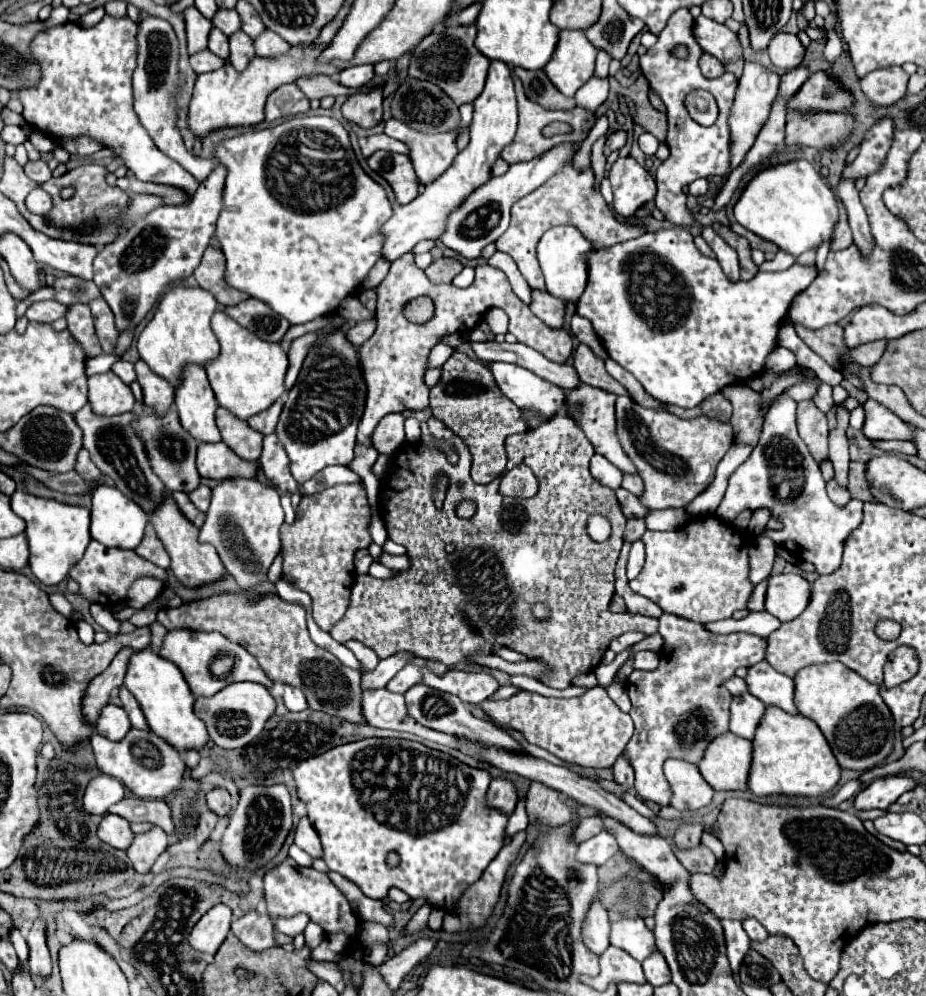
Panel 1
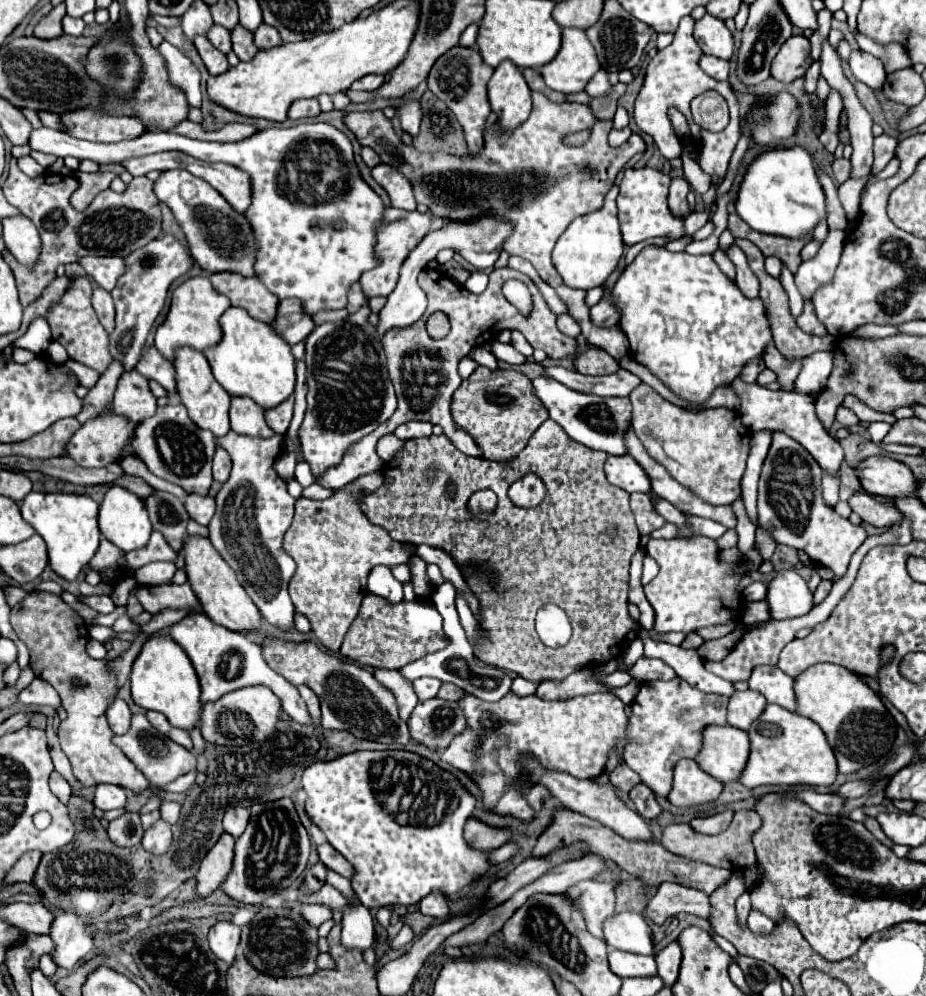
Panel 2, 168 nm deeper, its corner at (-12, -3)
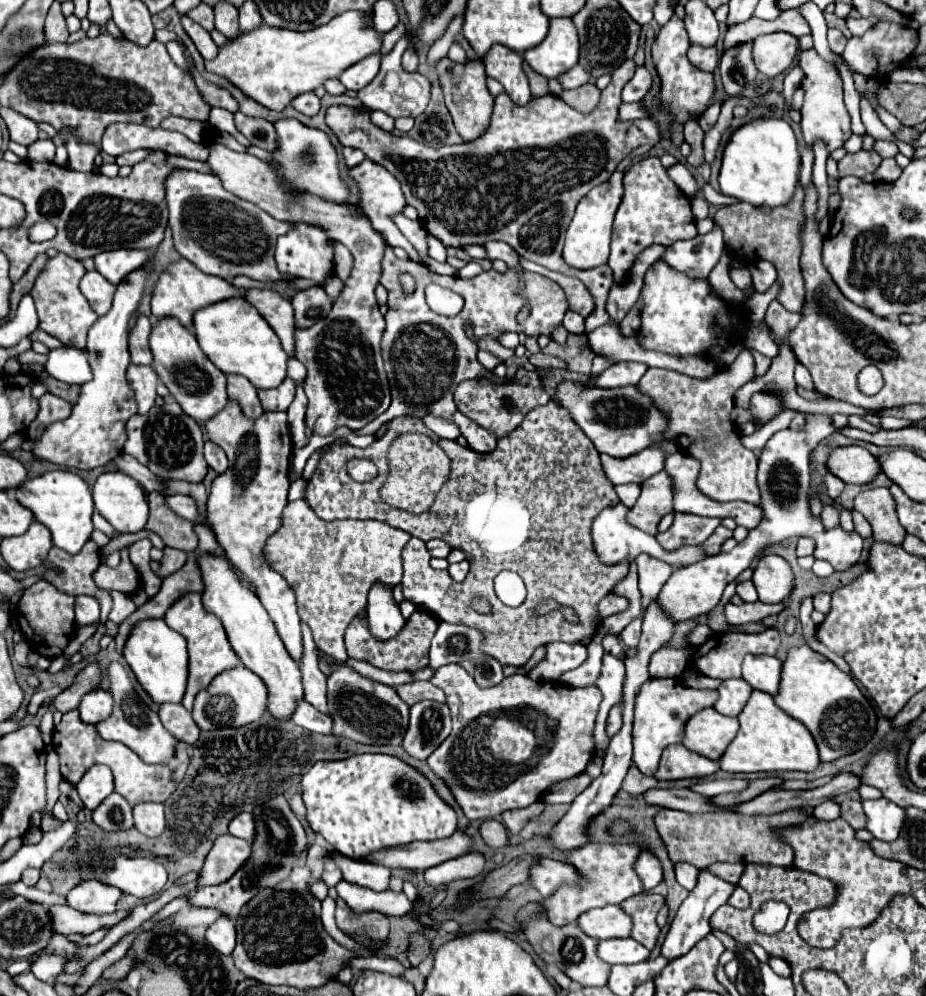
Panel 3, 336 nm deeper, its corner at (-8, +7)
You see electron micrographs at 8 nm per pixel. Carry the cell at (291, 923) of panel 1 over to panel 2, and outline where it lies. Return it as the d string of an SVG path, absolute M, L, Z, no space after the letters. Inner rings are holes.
M303 904L301 912L303 918L313 926L321 926L325 920L331 918L331 908L327 908L325 904Z

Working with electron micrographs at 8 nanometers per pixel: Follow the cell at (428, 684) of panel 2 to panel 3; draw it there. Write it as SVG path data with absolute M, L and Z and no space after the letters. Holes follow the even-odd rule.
M447 664L435 670L429 680L447 692L447 706L453 716L453 732L427 758L429 766L449 784L457 804L469 820L483 820L499 816L505 810L531 806L541 798L545 788L553 782L581 774L593 758L595 718L603 694L599 688L573 688L561 682L533 682L523 674L505 676L495 688L477 688L475 680L459 664Z

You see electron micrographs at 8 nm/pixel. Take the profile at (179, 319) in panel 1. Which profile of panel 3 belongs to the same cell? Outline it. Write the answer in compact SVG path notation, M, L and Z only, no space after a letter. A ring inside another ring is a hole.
M181 258L179 262L173 262L165 268L165 272L161 274L159 282L155 284L155 290L153 290L153 300L151 300L151 314L161 320L161 318L167 318L167 316L173 316L177 318L185 328L193 330L193 314L199 310L199 308L205 308L205 306L211 306L215 302L221 302L221 300L227 300L231 296L239 296L241 292L235 290L227 280L223 278L215 278L211 274L205 274L201 272L195 264L191 264L189 260Z

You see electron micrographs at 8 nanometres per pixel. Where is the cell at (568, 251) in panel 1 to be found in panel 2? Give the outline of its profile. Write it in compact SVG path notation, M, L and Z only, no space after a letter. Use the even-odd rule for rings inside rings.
M613 184L605 196L603 208L599 208L599 212L595 210L591 214L577 218L575 222L571 222L571 226L559 238L559 242L553 250L553 264L567 286L581 288L581 290L601 286L611 276L611 272L617 268L619 258L625 252L623 240L621 240L621 230L619 230L617 204L615 204L617 194L619 194L619 186Z

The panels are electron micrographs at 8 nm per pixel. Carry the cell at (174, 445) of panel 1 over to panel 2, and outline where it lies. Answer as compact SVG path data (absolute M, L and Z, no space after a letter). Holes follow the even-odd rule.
M171 404L157 408L155 416L143 420L133 434L131 442L135 454L147 464L147 468L177 486L187 494L205 496L213 482L211 478L211 458L215 454L215 436L209 430L201 430L191 422L183 404Z

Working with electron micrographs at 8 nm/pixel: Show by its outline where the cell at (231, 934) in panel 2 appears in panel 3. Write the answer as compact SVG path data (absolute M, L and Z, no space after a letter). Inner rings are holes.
M229 916L219 918L207 928L207 942L221 954L231 954L235 948L235 922Z

